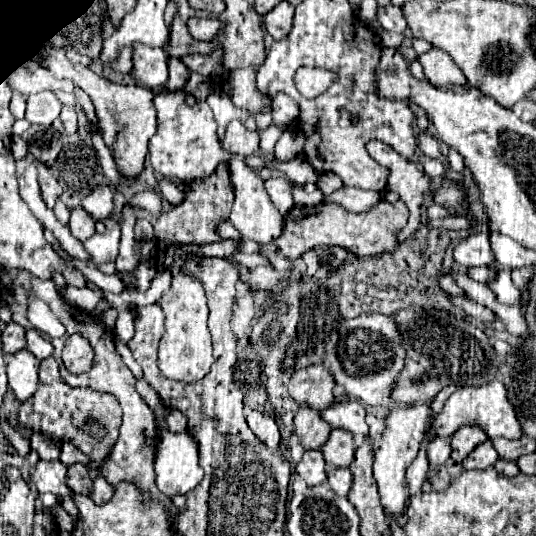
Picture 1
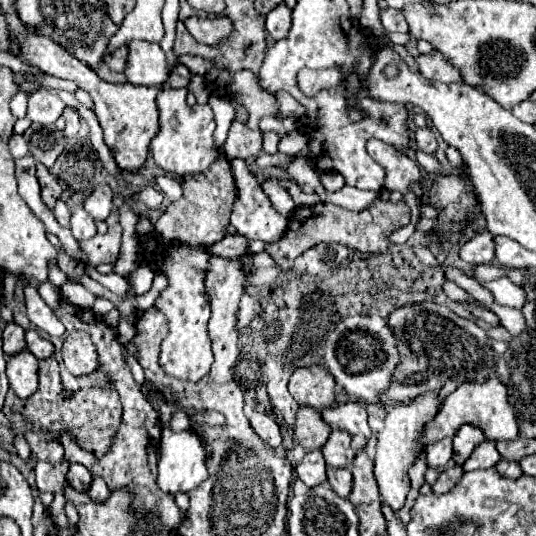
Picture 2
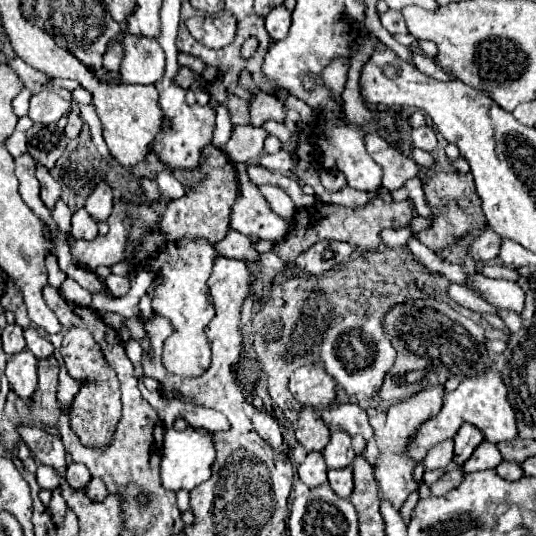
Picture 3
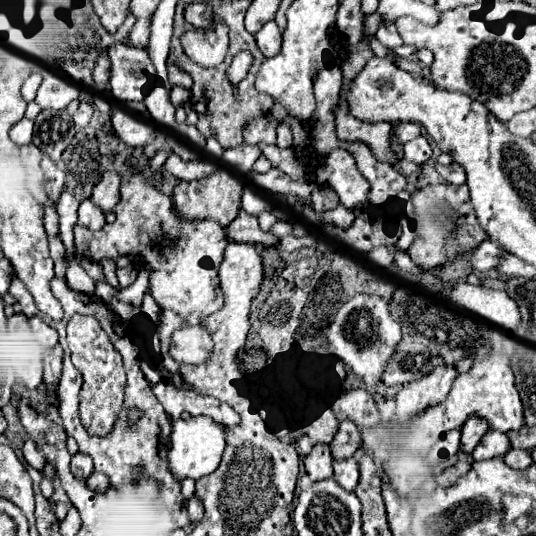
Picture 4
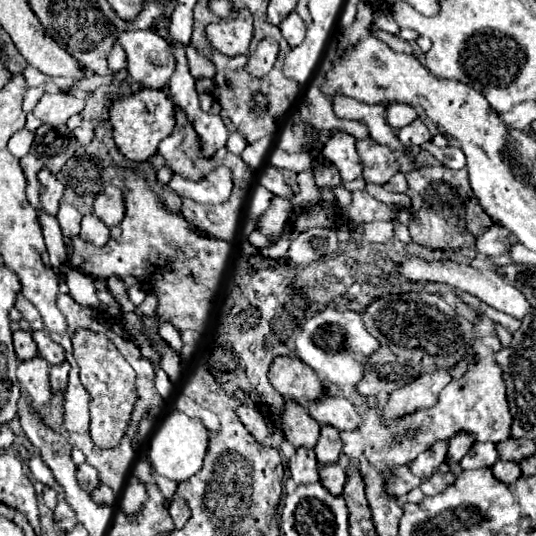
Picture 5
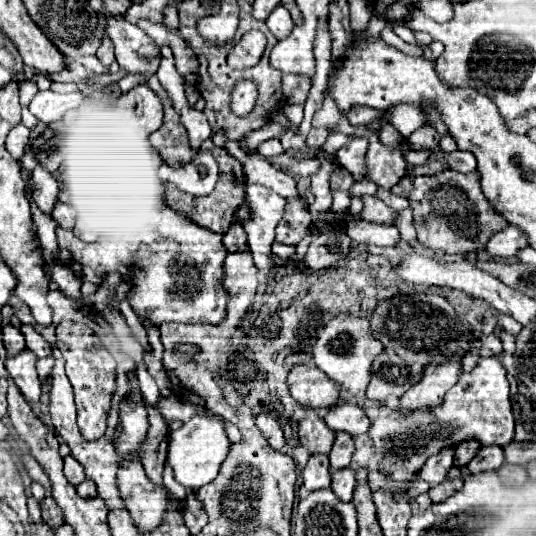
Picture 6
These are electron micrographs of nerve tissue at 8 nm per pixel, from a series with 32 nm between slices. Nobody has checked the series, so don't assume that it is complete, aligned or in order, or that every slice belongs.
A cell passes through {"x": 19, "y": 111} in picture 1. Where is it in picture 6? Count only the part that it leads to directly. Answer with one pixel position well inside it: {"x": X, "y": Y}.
{"x": 28, "y": 89}

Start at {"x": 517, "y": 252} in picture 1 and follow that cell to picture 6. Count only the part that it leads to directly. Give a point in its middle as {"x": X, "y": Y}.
{"x": 527, "y": 256}

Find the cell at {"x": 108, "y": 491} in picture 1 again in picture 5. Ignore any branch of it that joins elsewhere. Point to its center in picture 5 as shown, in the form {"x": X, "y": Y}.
{"x": 103, "y": 496}

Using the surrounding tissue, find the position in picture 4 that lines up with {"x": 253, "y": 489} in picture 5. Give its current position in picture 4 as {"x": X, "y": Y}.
{"x": 271, "y": 487}

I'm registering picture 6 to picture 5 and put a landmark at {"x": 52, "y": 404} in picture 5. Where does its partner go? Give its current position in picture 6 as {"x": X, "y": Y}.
{"x": 40, "y": 399}

